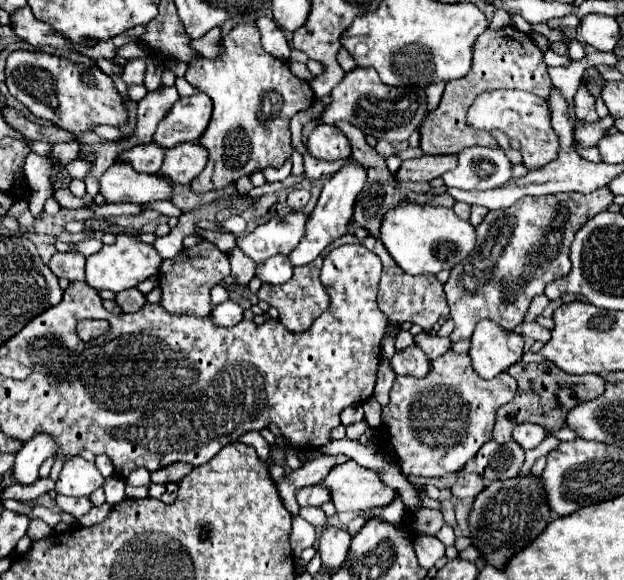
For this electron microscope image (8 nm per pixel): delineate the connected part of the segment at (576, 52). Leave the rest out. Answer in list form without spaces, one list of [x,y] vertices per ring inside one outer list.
[[[568,40],[566,42],[568,47],[568,54],[572,61],[580,61],[584,58],[585,50],[578,40]]]

